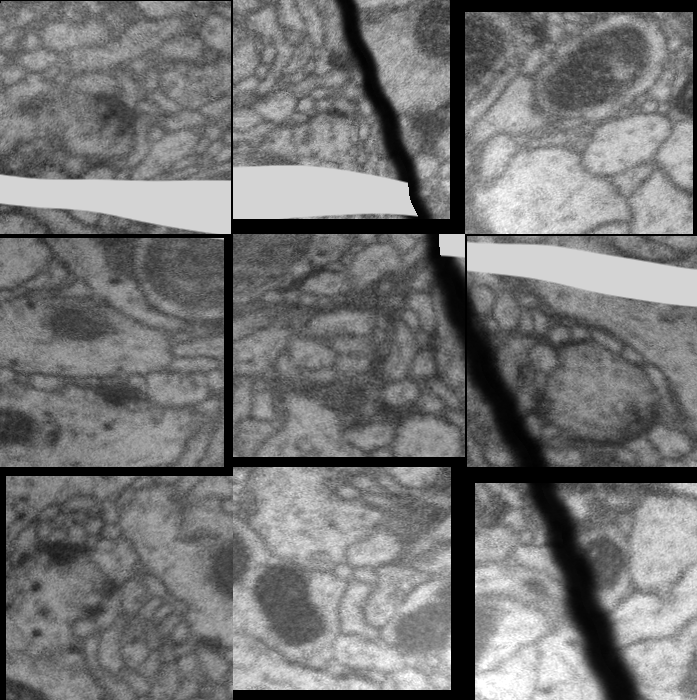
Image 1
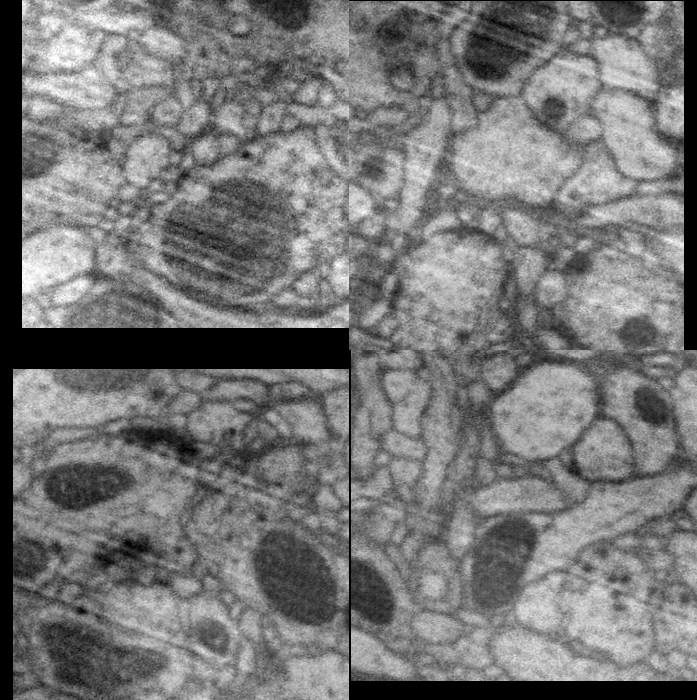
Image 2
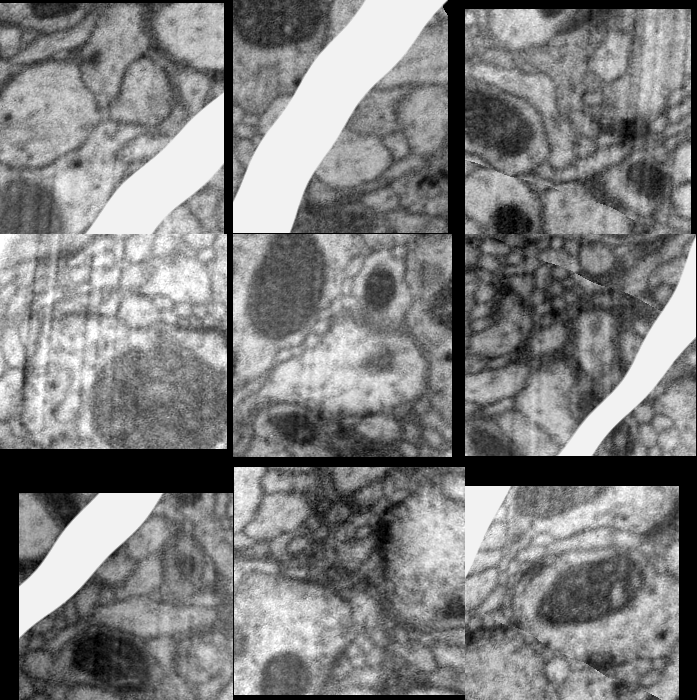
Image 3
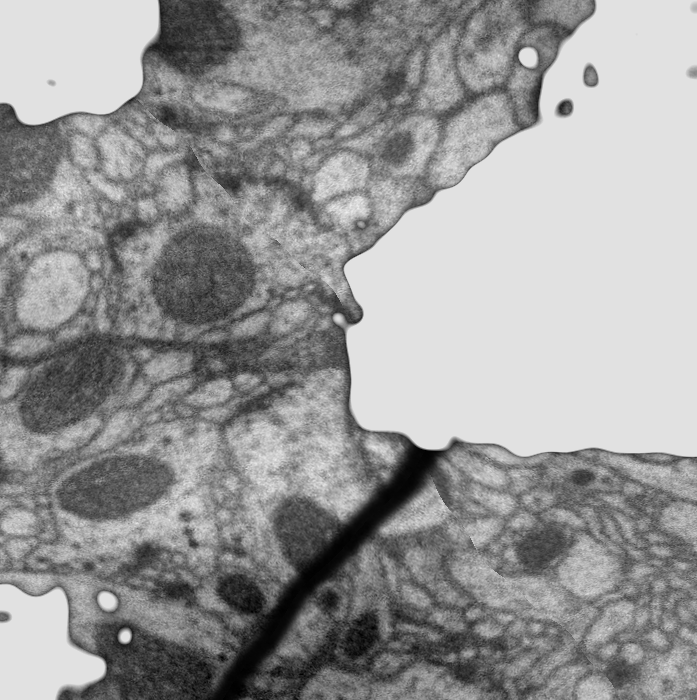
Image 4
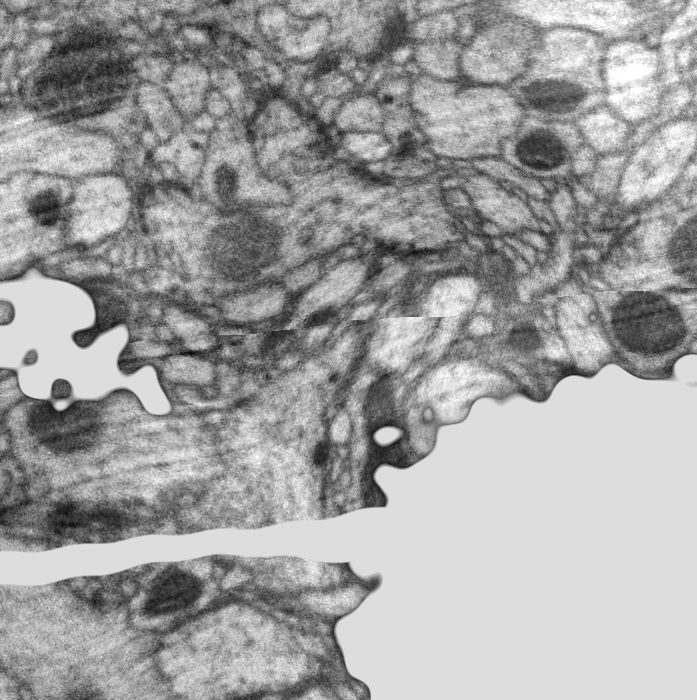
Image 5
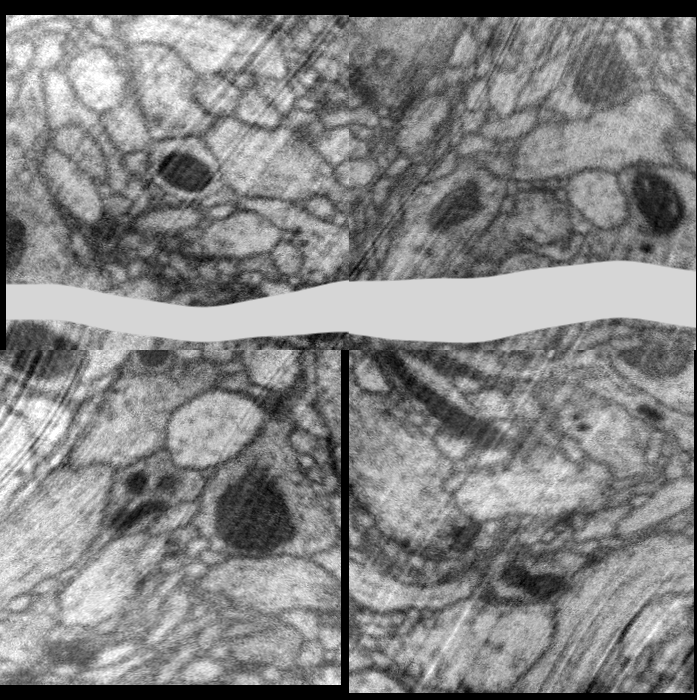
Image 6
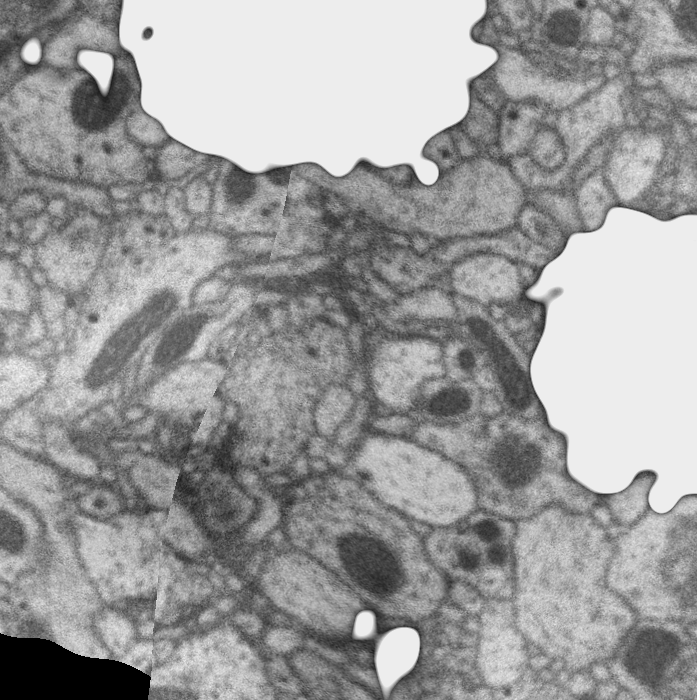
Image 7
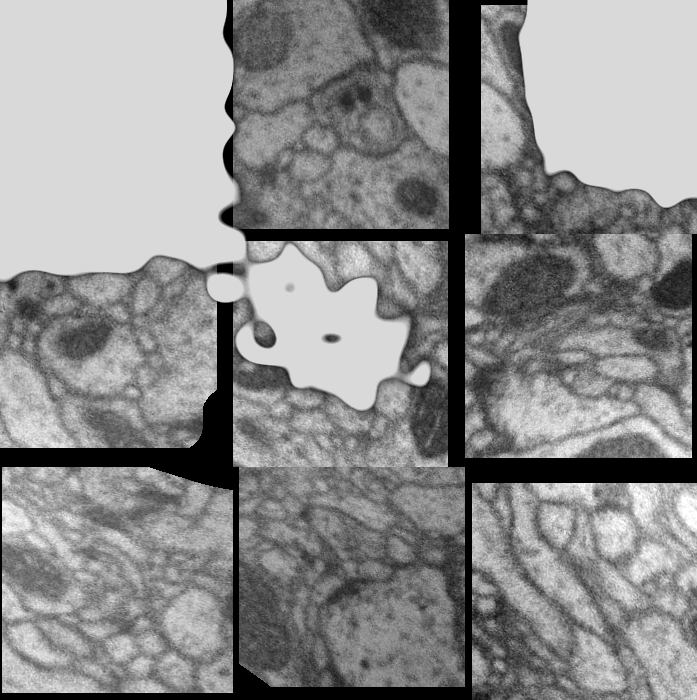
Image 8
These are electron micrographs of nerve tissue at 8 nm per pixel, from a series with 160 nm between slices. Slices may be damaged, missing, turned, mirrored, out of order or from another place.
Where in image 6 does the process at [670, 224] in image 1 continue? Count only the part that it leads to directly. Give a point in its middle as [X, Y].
[97, 82]

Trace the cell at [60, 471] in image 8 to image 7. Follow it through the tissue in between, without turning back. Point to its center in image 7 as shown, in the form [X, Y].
[511, 2]

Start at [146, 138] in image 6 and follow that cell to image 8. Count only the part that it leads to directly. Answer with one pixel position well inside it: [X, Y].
[559, 522]

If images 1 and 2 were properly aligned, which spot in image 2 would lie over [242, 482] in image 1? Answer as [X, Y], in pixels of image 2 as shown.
[299, 520]

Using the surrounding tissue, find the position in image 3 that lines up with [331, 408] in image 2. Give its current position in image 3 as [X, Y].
[623, 360]

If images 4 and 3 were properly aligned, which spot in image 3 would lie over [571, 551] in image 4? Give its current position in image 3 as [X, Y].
[88, 678]

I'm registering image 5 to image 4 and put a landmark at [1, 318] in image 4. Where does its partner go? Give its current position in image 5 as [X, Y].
[32, 243]

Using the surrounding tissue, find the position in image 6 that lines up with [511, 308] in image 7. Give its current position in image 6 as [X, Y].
[210, 242]

